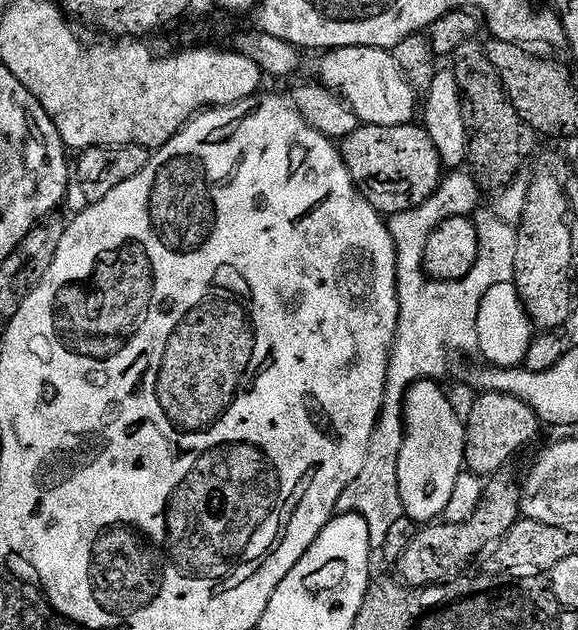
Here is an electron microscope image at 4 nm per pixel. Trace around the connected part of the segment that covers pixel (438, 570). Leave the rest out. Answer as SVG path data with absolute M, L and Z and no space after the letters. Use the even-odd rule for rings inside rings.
M500 472L484 485L481 504L465 524L427 524L416 533L413 544L409 544L409 548L405 548L399 558L398 577L411 588L433 586L454 579L466 571L463 569L479 553L482 555L490 551L495 543L502 540L520 518L520 487L511 483L507 472Z

